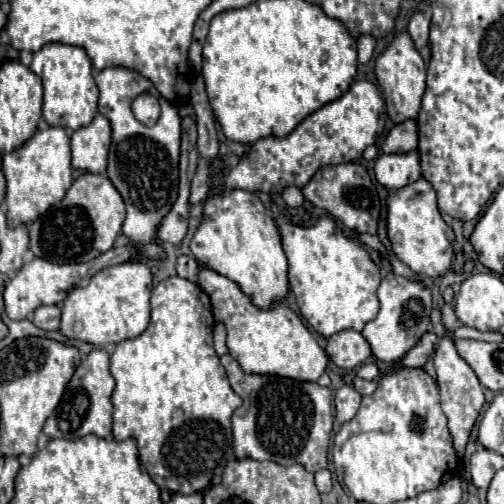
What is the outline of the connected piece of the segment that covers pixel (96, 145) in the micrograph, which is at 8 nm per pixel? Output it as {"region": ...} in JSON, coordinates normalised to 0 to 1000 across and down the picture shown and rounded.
{"region":[[[190,228],[179,248],[143,268],[143,331],[175,343],[210,343],[210,288],[218,284],[218,240],[206,228]]]}

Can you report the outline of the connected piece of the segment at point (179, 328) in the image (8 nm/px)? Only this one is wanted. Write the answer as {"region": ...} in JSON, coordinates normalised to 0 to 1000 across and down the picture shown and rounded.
{"region":[[[345,546],[302,573],[298,609],[302,633],[294,653],[270,673],[234,681],[218,704],[218,740],[230,756],[222,780],[222,863],[230,875],[270,871],[278,919],[321,974],[377,982],[413,966],[421,946],[440,942],[448,919],[464,911],[456,827],[480,804],[480,792],[460,776],[437,708],[421,688],[425,633],[413,585],[377,554]]]}

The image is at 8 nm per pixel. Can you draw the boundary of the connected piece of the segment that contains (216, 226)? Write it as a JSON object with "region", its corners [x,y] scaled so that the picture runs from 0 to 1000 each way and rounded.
{"region":[[[472,375],[472,379],[456,379],[452,387],[437,387],[433,379],[425,387],[417,387],[405,407],[405,438],[389,454],[389,462],[377,478],[377,498],[397,522],[413,526],[429,542],[464,558],[500,593],[500,601],[512,613],[524,613],[524,617],[540,613],[544,605],[567,597],[567,589],[575,585],[571,514],[567,514],[567,502],[560,498],[552,454],[544,446],[544,435],[528,423],[520,399],[504,383]]]}

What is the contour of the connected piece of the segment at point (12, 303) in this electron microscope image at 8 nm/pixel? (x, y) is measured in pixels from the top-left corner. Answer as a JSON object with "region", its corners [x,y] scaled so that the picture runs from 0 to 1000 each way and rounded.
{"region":[[[226,490],[210,502],[202,502],[198,510],[175,518],[175,522],[131,522],[131,526],[115,526],[115,522],[99,522],[91,514],[63,514],[60,522],[44,526],[44,534],[20,554],[20,562],[8,573],[8,601],[12,601],[12,621],[20,633],[56,633],[63,629],[63,621],[79,609],[79,605],[119,605],[131,585],[151,573],[151,569],[167,569],[175,565],[175,558],[183,554],[183,546],[190,546],[198,534],[246,522],[262,510],[262,490]]]}

